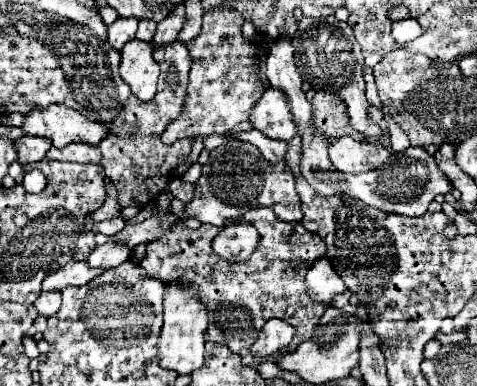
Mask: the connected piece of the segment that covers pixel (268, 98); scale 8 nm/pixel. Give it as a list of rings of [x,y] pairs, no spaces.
[[[269,86],[263,92],[249,114],[249,122],[253,128],[259,128],[259,132],[273,140],[291,142],[295,136],[295,124],[291,120],[287,98],[279,88]]]

